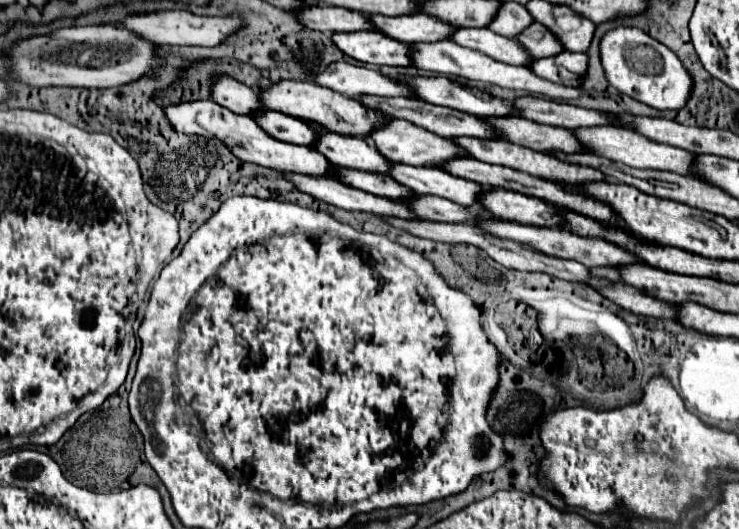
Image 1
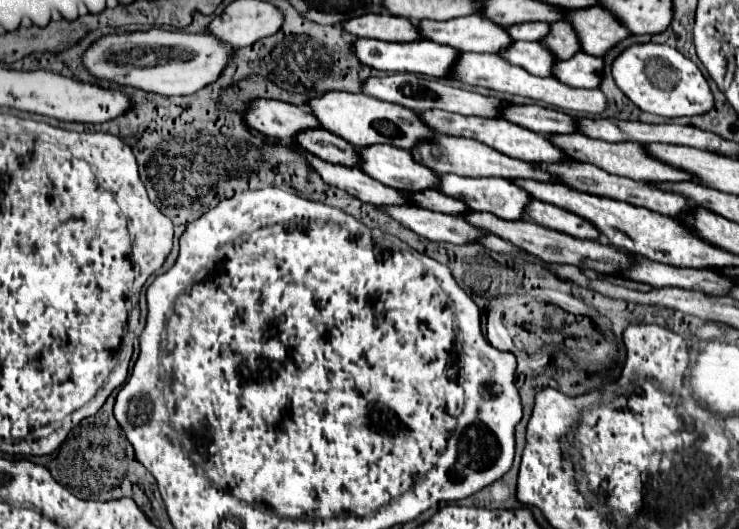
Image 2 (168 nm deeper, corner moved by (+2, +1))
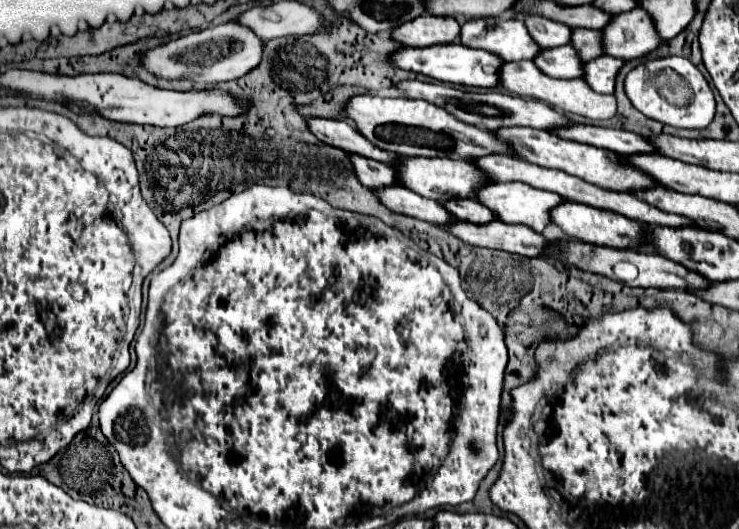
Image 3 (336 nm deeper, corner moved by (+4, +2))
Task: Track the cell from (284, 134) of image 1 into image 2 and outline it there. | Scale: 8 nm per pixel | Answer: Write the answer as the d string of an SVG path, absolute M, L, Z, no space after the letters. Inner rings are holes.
M307 130L305 134L295 134L293 140L301 144L307 152L333 162L333 164L345 164L345 166L359 166L359 154L357 150L345 142L343 138L337 138L335 134L329 134L327 130Z

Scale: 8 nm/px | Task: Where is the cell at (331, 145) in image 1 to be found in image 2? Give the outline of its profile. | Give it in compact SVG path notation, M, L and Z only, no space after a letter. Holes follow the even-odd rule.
M367 146L361 150L361 170L395 190L427 190L437 186L437 174L413 160L409 150Z

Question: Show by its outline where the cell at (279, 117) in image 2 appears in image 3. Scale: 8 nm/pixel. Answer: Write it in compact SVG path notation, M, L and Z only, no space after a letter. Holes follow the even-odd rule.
M309 117L309 129L311 133L333 145L333 147L339 147L343 149L345 153L351 153L351 155L361 155L361 157L367 157L367 159L375 159L375 161L381 161L381 163L395 163L399 161L397 155L391 155L383 149L379 149L377 145L371 145L371 141L367 141L349 121L345 119L317 119L317 117Z

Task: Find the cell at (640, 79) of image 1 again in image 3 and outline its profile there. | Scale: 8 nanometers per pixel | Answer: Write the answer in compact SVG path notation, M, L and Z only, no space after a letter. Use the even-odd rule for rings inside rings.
M683 57L655 59L635 67L625 79L629 101L645 117L679 129L705 129L715 117L715 99L701 71Z

